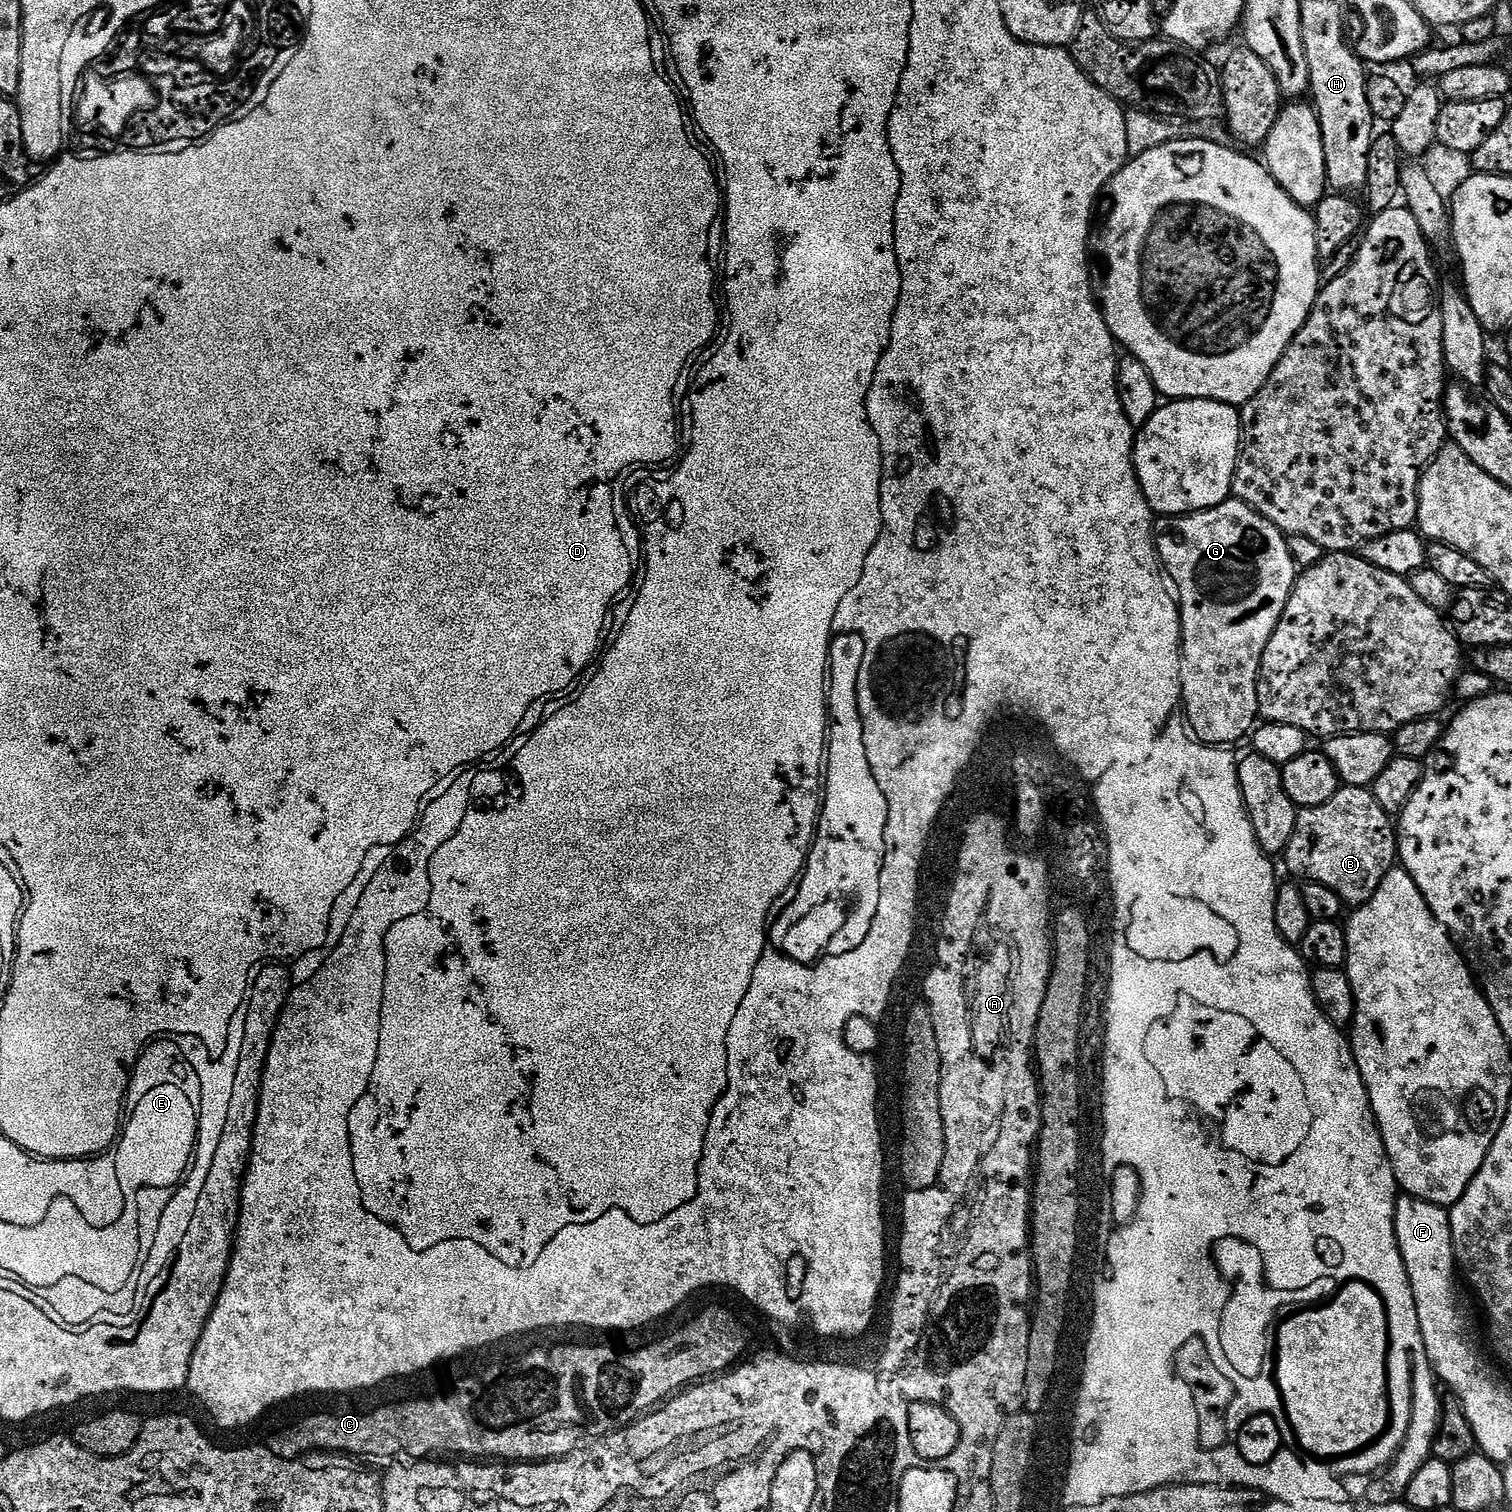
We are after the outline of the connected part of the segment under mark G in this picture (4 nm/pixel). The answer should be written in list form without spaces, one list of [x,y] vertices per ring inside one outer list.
[[[1235,498],[1223,500],[1218,506],[1207,508],[1201,512],[1190,512],[1186,516],[1175,517],[1169,524],[1172,525],[1161,536],[1159,533],[1155,537],[1156,555],[1180,605],[1180,638],[1182,641],[1180,693],[1184,711],[1186,710],[1188,714],[1193,734],[1204,743],[1204,746],[1236,746],[1232,744],[1238,743],[1244,735],[1245,739],[1257,727],[1260,707],[1258,706],[1256,684],[1260,680],[1262,654],[1286,610],[1286,602],[1290,598],[1292,588],[1296,585],[1298,565],[1292,558],[1292,552],[1288,549],[1288,540],[1284,533],[1279,532],[1265,516],[1260,515],[1249,504],[1243,504]]]

